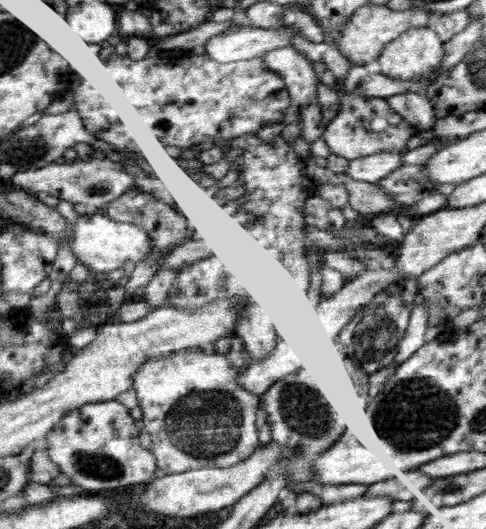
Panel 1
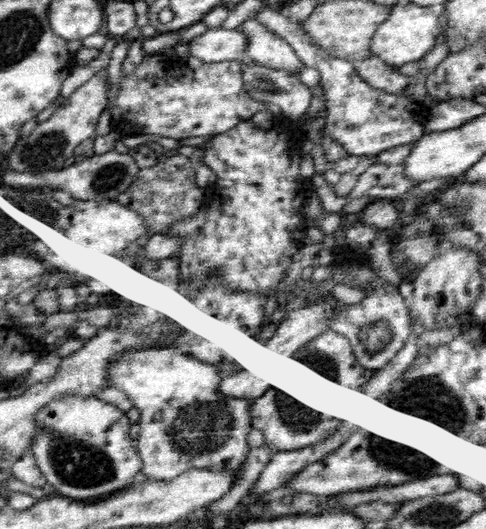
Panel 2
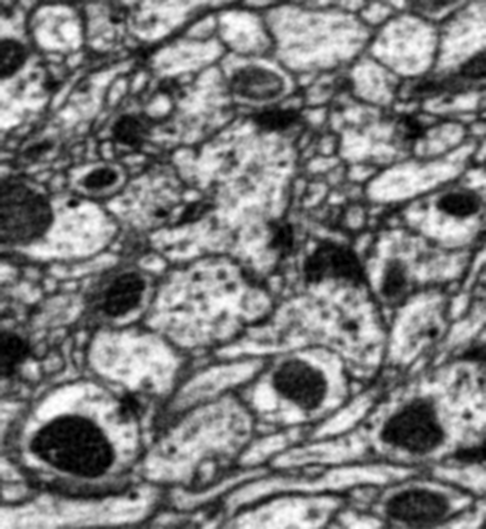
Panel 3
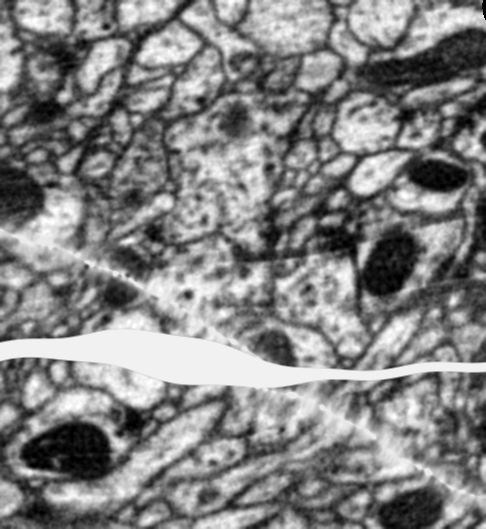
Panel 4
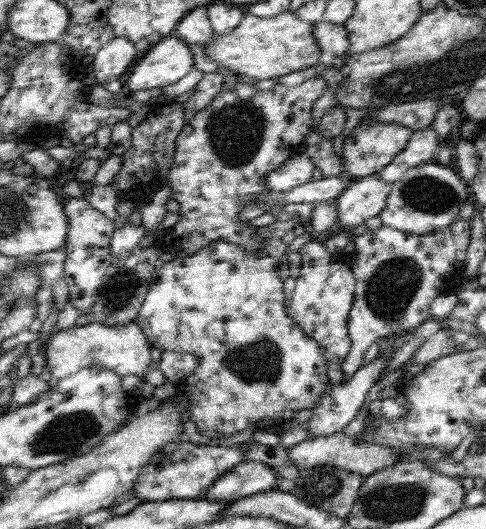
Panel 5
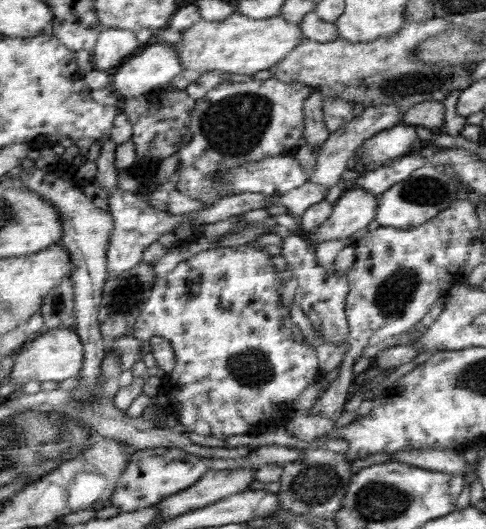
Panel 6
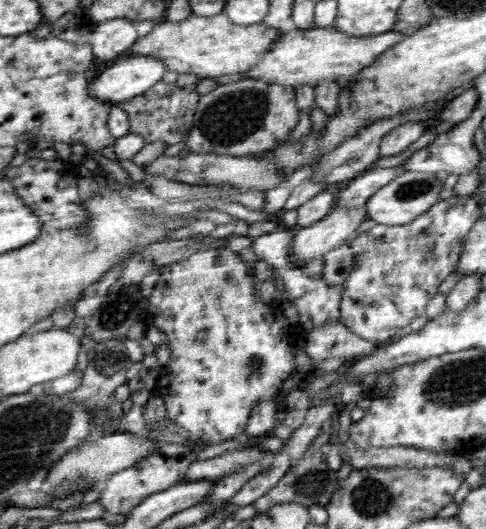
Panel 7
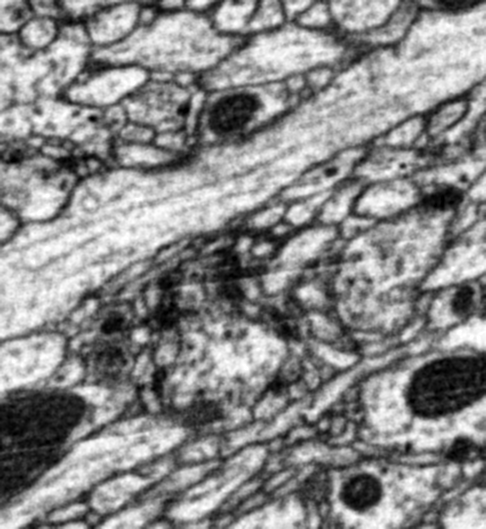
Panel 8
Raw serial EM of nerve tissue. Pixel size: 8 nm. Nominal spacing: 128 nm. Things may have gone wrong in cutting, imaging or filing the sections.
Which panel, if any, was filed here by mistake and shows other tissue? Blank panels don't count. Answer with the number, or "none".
none

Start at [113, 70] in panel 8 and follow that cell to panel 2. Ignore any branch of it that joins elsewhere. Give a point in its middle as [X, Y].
[219, 45]

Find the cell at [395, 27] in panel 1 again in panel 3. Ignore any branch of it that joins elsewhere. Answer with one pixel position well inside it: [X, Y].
[317, 41]

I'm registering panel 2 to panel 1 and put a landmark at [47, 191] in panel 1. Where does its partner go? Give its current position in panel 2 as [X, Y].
[58, 195]

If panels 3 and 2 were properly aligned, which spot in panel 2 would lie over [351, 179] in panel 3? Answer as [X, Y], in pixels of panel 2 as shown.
[362, 175]

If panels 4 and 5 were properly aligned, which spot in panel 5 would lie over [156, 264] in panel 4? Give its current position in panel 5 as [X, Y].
[160, 279]

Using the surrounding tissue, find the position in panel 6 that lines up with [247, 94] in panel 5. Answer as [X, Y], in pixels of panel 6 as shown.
[249, 91]

